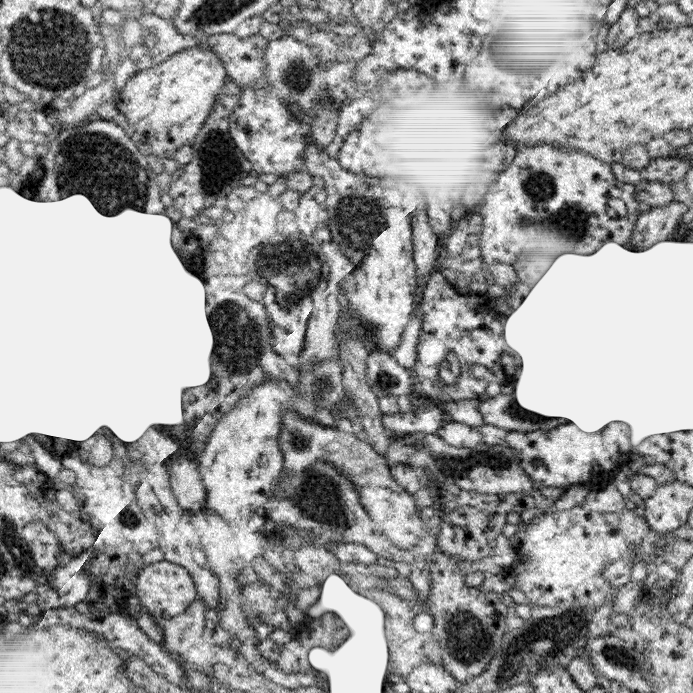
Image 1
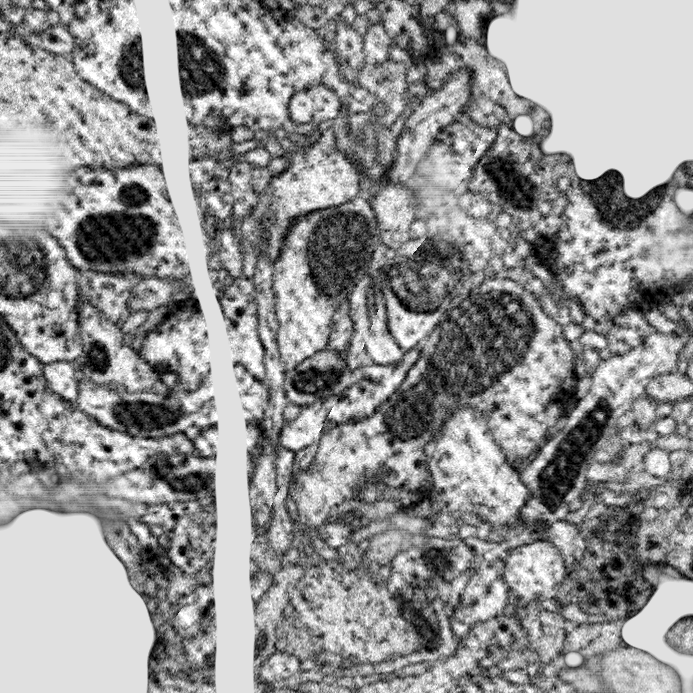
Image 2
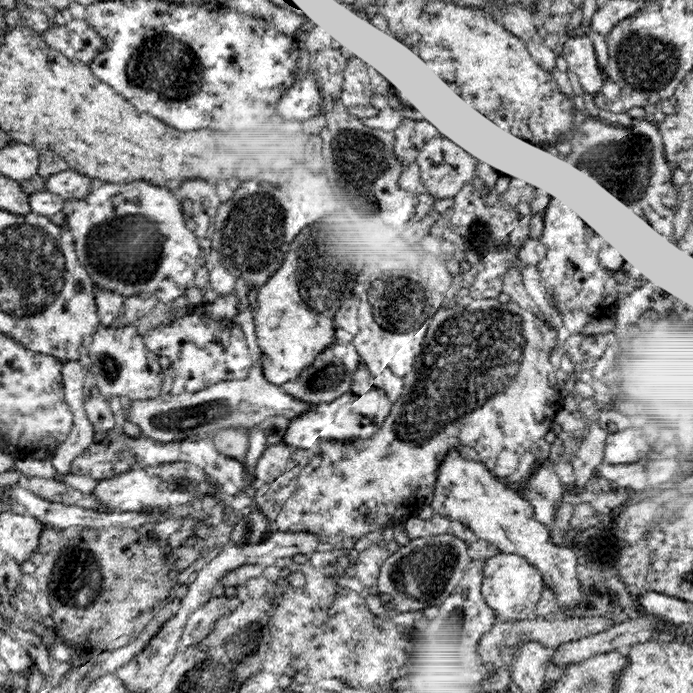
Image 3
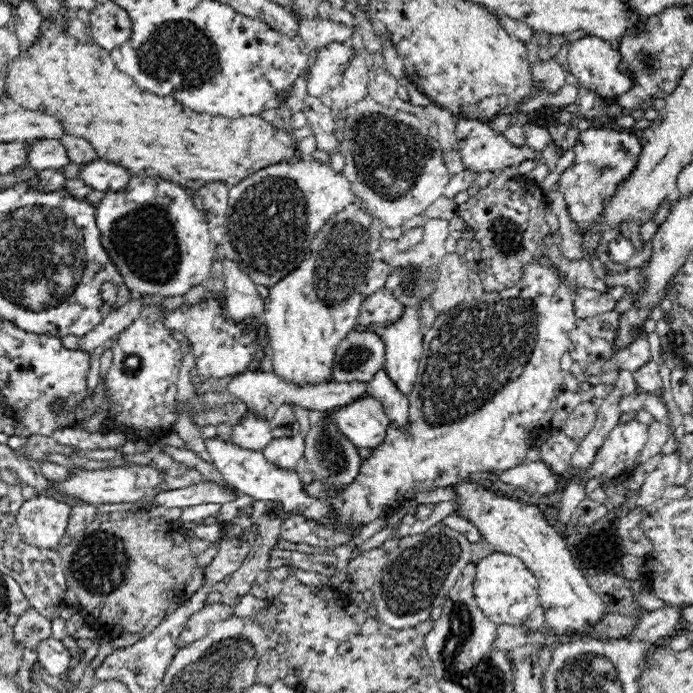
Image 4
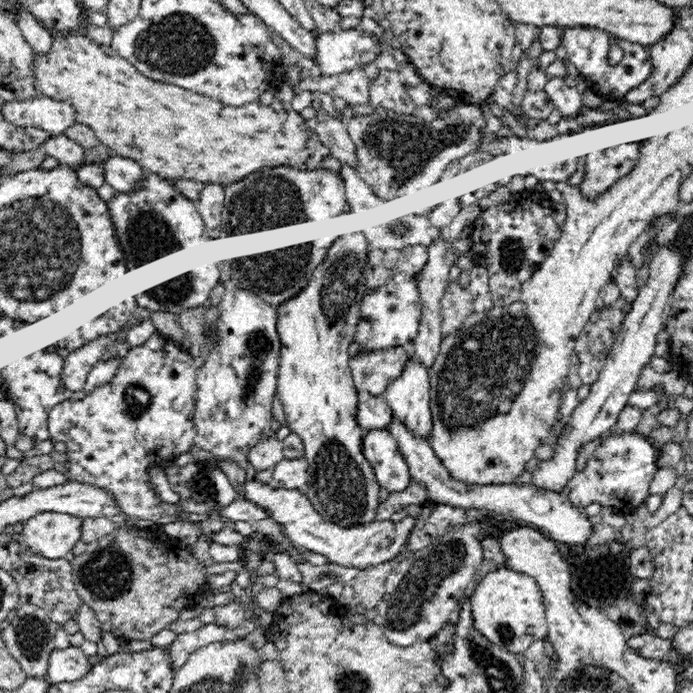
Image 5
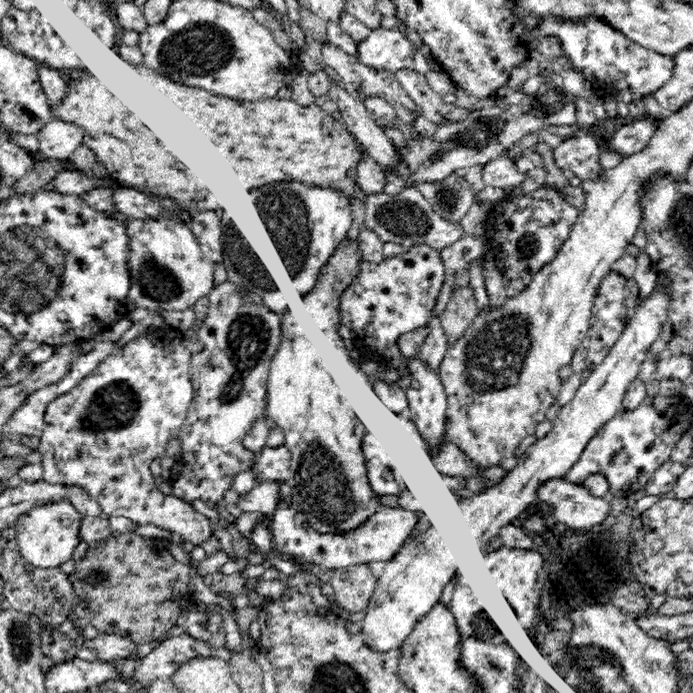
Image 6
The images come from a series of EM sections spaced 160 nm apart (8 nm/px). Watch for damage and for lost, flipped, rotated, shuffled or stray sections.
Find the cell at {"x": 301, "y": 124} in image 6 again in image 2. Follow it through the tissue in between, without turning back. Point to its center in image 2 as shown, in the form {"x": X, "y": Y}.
{"x": 25, "y": 94}

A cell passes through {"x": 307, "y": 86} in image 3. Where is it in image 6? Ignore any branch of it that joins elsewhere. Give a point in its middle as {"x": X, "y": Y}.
{"x": 387, "y": 49}

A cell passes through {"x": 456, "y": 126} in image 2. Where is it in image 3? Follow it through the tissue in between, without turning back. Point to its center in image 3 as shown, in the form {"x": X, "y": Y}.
{"x": 445, "y": 168}

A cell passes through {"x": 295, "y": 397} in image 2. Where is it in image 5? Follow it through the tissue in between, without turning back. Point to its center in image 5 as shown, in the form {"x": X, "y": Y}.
{"x": 373, "y": 371}

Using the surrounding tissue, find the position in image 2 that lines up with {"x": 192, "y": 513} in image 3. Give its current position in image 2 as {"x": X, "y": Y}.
{"x": 182, "y": 513}

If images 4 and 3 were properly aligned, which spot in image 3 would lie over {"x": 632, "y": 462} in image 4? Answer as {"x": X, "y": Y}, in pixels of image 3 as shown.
{"x": 630, "y": 466}

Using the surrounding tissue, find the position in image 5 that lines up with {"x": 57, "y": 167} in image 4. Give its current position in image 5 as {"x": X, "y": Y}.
{"x": 53, "y": 155}

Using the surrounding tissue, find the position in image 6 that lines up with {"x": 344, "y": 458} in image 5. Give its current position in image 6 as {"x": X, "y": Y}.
{"x": 327, "y": 447}

